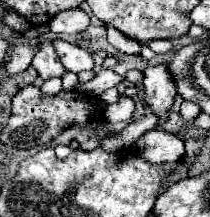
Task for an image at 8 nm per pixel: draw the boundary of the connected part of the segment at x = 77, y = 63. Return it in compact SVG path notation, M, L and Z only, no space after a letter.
M62 38L54 40L54 48L56 48L58 58L60 58L60 62L64 64L66 70L72 70L72 72L78 74L82 70L92 70L94 68L92 56L84 48L80 48L80 46L76 46L68 40L62 40Z

